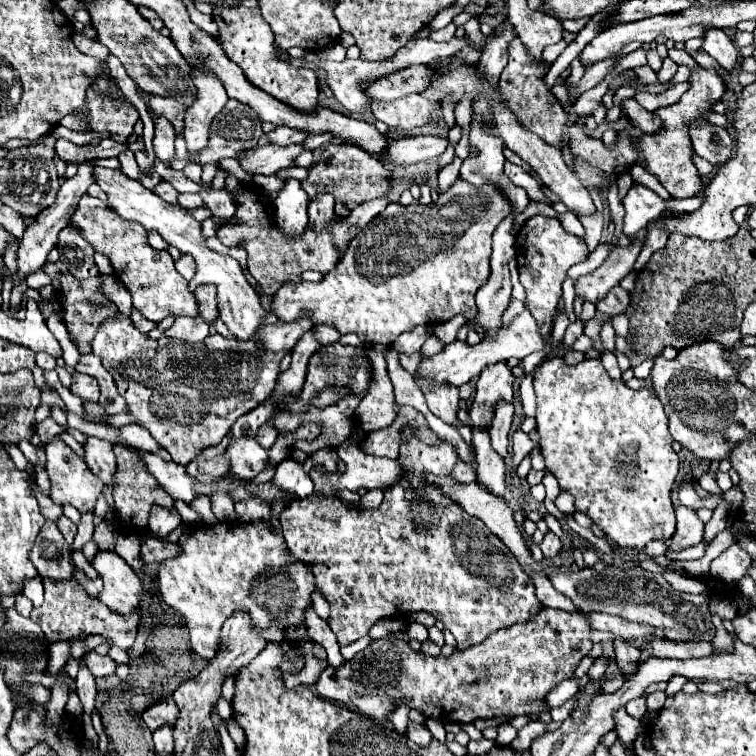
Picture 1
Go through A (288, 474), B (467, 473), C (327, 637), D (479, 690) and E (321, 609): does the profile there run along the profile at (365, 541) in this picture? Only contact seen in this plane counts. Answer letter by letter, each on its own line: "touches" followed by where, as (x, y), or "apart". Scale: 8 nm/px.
A: touches (302, 498)
B: touches (454, 467)
C: touches (334, 635)
D: touches (498, 630)
E: touches (326, 602)

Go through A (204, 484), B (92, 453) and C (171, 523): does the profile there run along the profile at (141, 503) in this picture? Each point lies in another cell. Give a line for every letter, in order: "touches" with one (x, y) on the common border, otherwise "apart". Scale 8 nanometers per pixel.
A: apart
B: touches (116, 466)
C: touches (151, 508)

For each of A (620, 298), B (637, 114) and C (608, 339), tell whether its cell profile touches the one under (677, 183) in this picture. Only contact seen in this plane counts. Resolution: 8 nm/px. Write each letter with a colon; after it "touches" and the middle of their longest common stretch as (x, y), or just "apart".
A: apart
B: touches (658, 129)
C: apart

